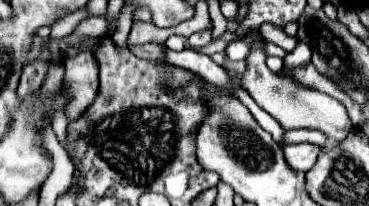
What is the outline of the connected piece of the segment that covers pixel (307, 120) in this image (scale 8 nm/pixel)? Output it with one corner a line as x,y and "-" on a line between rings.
255,41
249,49
247,55
247,71
243,73
241,81
243,87
249,91
249,95
257,101
257,105
261,109
265,109
273,119
279,121
279,125
283,129
301,129
301,127
313,127
323,131
329,139
333,141
343,141
351,127
349,127
349,117
347,111
341,103
337,103
337,99
329,97
329,95
321,95
321,91
305,91
303,87
293,87
293,83
285,83
285,79
277,79
277,73
269,71
269,67
265,65
265,41

